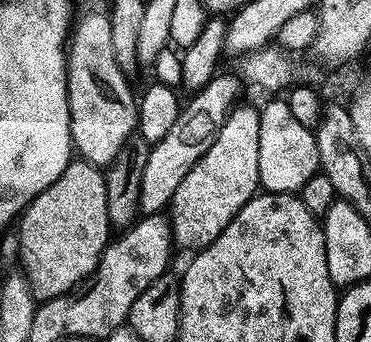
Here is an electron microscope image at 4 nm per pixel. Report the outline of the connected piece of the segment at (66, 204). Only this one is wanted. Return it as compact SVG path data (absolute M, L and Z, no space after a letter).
M79 157L66 165L62 177L54 181L24 208L18 219L19 266L38 301L53 299L73 291L91 277L110 242L106 213L105 172Z

